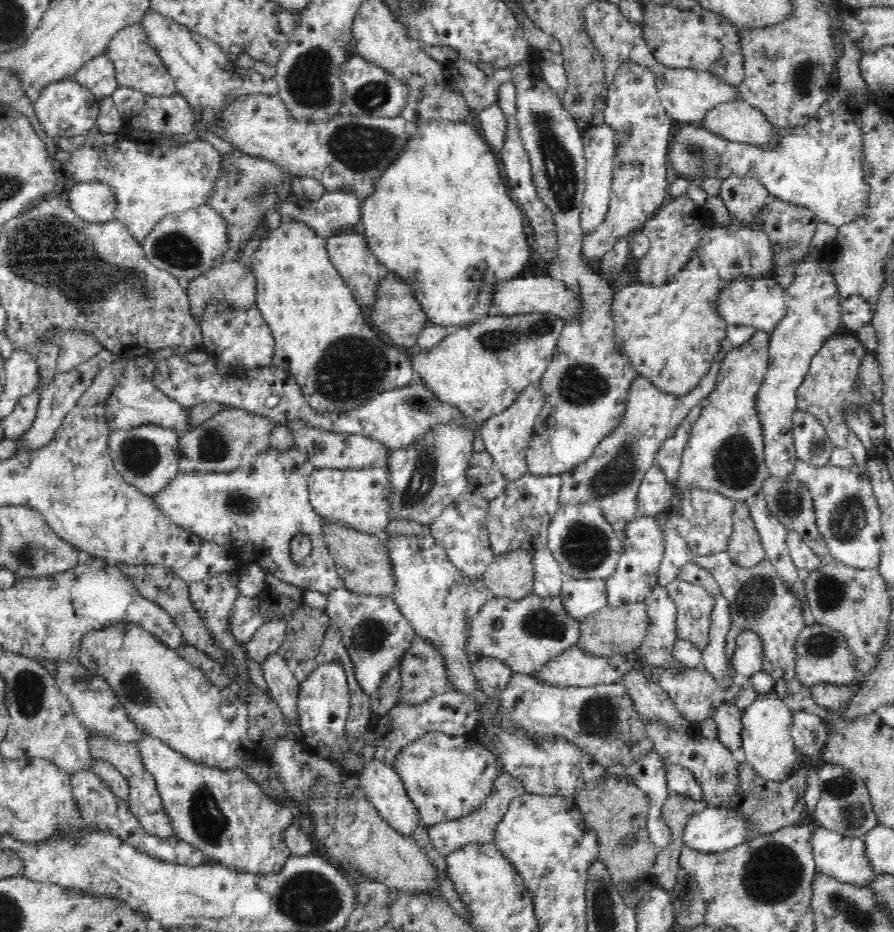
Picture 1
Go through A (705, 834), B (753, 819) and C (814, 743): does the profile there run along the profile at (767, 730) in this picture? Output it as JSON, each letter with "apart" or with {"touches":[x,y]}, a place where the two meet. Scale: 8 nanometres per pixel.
{"A":"apart","B":{"touches":[763,777]},"C":{"touches":[790,731]}}

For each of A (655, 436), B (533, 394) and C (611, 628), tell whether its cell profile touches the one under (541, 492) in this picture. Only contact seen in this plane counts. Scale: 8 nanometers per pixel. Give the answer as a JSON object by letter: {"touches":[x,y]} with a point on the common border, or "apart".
{"A":{"touches":[560,488]},"B":{"touches":[517,478]},"C":"apart"}

